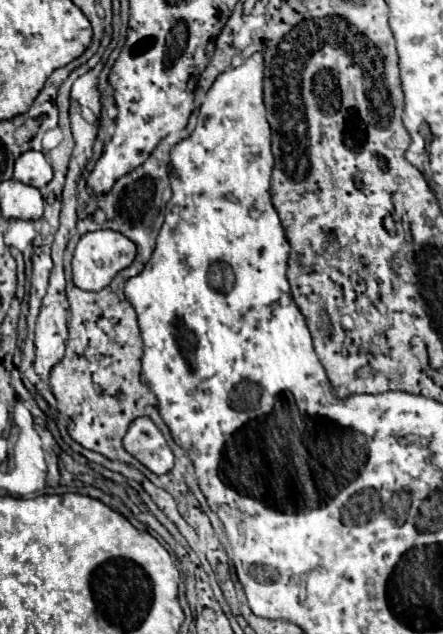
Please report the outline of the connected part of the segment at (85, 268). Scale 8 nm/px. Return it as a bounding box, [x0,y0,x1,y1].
[72,229,136,290]

